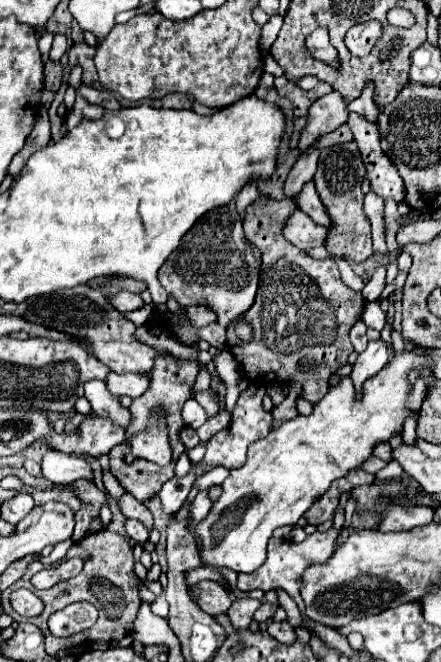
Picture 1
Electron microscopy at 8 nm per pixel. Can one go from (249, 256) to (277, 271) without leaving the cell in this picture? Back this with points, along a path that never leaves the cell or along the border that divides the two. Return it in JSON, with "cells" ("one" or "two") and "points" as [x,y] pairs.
{"cells":"two","points":[[240,318],[241,315],[247,313],[254,303],[259,288],[262,265],[260,249],[250,244],[244,236],[242,218]]}

